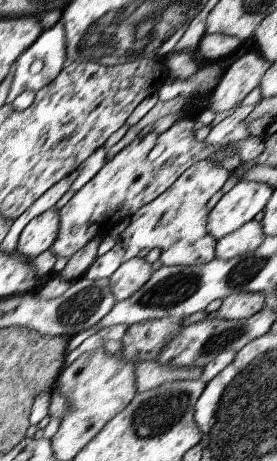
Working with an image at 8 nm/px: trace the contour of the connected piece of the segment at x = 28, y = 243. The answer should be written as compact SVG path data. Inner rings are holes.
M52 208L27 222L20 233L17 250L28 258L40 256L56 240L59 231L60 213Z

